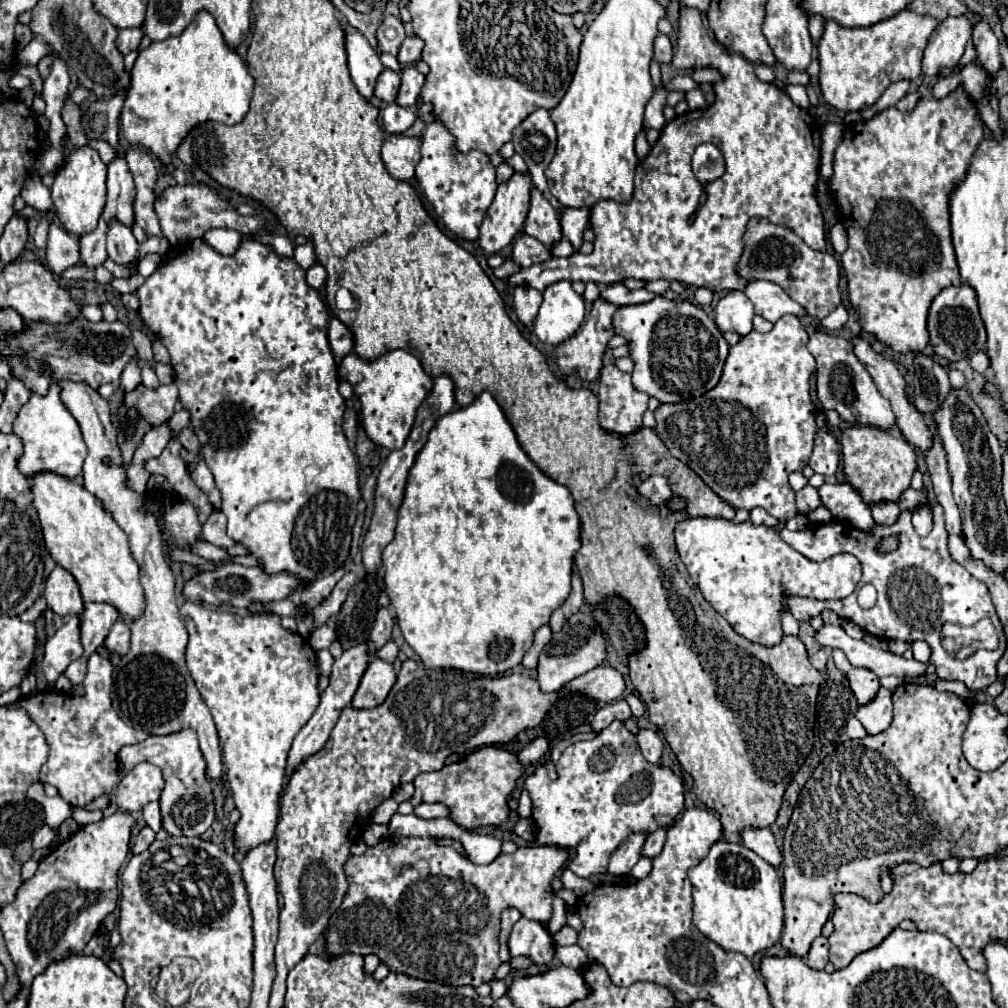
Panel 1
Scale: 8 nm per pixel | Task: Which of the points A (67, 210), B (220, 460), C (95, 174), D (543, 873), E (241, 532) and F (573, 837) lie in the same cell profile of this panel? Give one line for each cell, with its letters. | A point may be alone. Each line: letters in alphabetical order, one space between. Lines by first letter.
A C
B E
D
F

